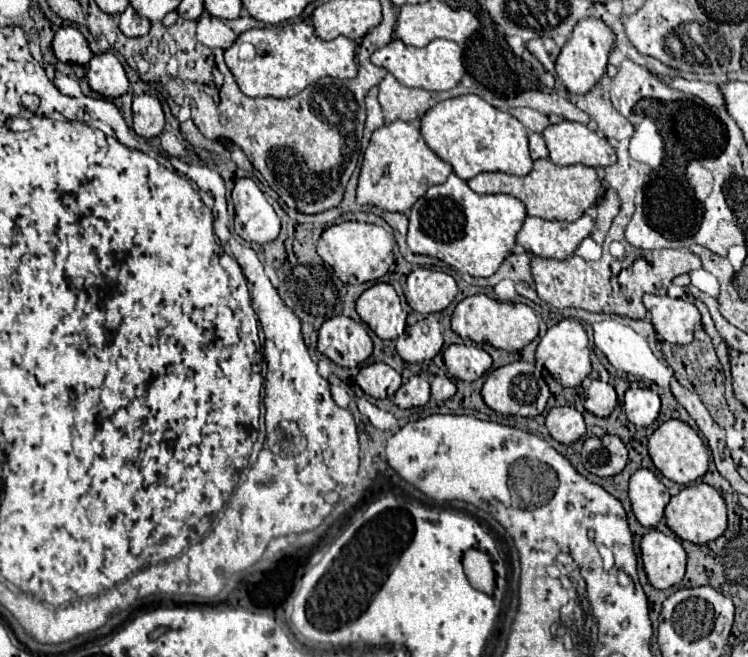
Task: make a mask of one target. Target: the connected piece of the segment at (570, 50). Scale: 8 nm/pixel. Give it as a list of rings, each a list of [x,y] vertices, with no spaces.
[[[584,18],[574,26],[570,38],[562,46],[560,56],[556,58],[556,74],[568,92],[586,94],[602,78],[602,74],[606,72],[608,56],[614,50],[614,42],[616,42],[616,36],[612,28],[602,20]]]

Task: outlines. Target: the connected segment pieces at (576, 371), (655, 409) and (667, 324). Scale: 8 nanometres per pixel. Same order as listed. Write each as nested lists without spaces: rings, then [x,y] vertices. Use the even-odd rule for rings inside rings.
[[[564,318],[558,324],[554,324],[552,328],[548,328],[548,332],[542,336],[538,350],[536,350],[536,360],[540,360],[544,364],[544,368],[562,384],[562,386],[580,386],[582,380],[592,371],[590,360],[591,350],[588,348],[588,336],[584,326],[574,320],[574,318]]]
[[[628,388],[624,398],[624,412],[636,426],[650,426],[660,414],[660,398],[646,388]]]
[[[644,294],[644,306],[652,314],[656,334],[670,344],[690,344],[700,312],[690,300]]]

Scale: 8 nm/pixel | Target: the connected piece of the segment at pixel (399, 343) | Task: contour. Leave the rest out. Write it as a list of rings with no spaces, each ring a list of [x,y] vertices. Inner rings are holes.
[[[424,318],[406,328],[406,332],[396,340],[396,350],[404,362],[426,362],[440,352],[442,344],[444,340],[438,320]]]

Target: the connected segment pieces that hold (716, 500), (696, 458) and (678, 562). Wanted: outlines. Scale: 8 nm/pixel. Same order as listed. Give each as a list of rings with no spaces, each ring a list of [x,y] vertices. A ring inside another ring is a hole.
[[[698,482],[694,486],[686,486],[678,496],[672,496],[670,504],[666,506],[666,522],[668,522],[668,528],[682,540],[690,540],[694,544],[706,544],[722,536],[722,532],[728,526],[726,502],[716,488],[704,482]]]
[[[666,420],[662,426],[656,428],[656,432],[648,440],[648,452],[654,462],[654,466],[672,482],[678,484],[690,484],[700,480],[708,472],[708,450],[702,442],[702,438],[682,420]]]
[[[650,530],[640,542],[644,570],[654,588],[666,590],[682,582],[686,572],[686,550],[682,544],[660,530]]]

